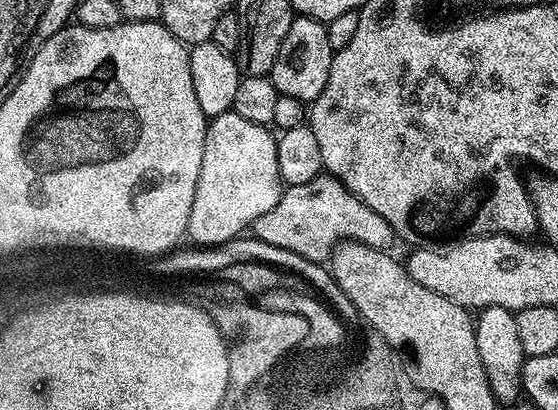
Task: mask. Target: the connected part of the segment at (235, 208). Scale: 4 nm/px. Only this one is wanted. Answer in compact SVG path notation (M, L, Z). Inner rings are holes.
M228 111L222 115L212 116L205 128L205 148L203 149L203 165L201 176L195 189L195 201L191 205L188 238L202 248L220 247L229 239L240 236L267 209L271 209L281 199L283 184L277 160L277 141L269 127L259 125L255 121L247 121L239 117L239 113Z

